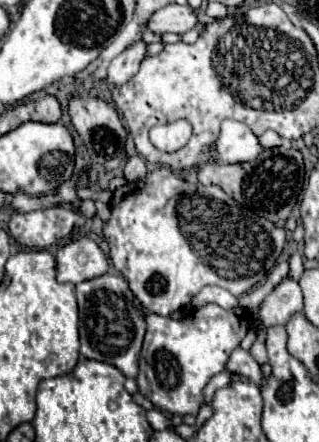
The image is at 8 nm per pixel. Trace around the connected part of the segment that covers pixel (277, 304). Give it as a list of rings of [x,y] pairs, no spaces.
[[[284,279],[260,305],[264,325],[286,325],[294,313],[302,311],[302,289],[294,279]]]

